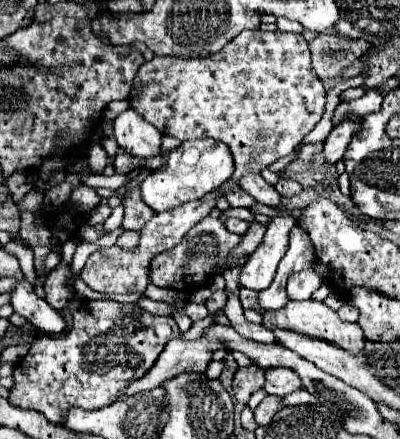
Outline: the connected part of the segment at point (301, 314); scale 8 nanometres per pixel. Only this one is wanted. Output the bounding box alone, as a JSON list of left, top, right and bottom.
[240,287,366,351]

